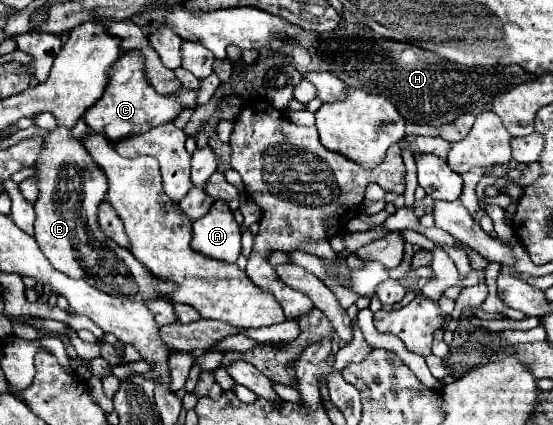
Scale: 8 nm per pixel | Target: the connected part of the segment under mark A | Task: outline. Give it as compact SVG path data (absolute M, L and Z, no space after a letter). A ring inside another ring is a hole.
M214 201L210 211L192 223L194 237L190 247L210 259L236 263L240 257L240 227L226 203Z

